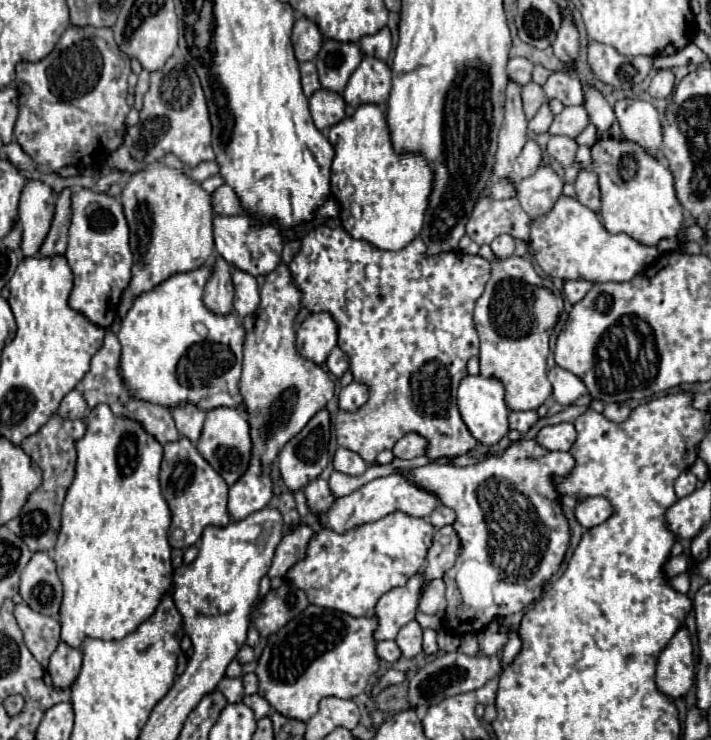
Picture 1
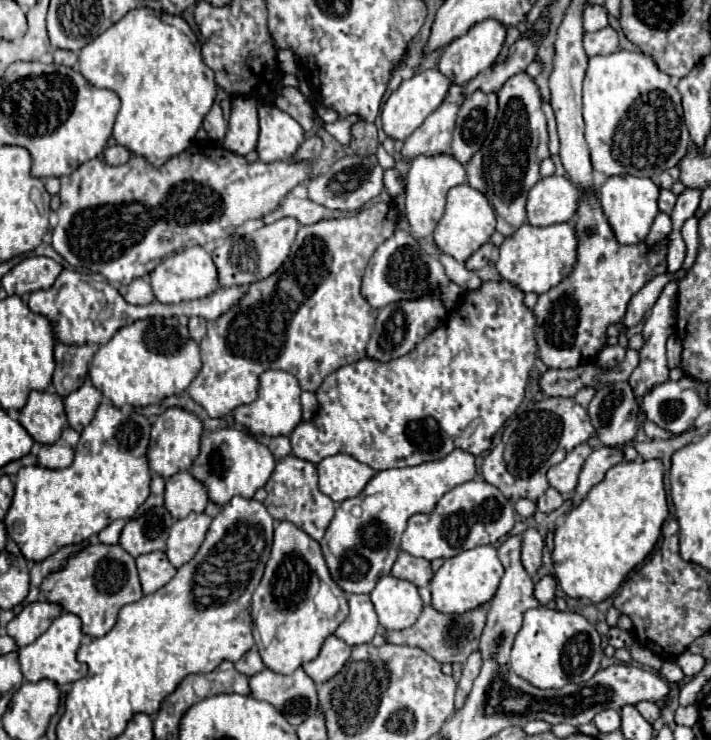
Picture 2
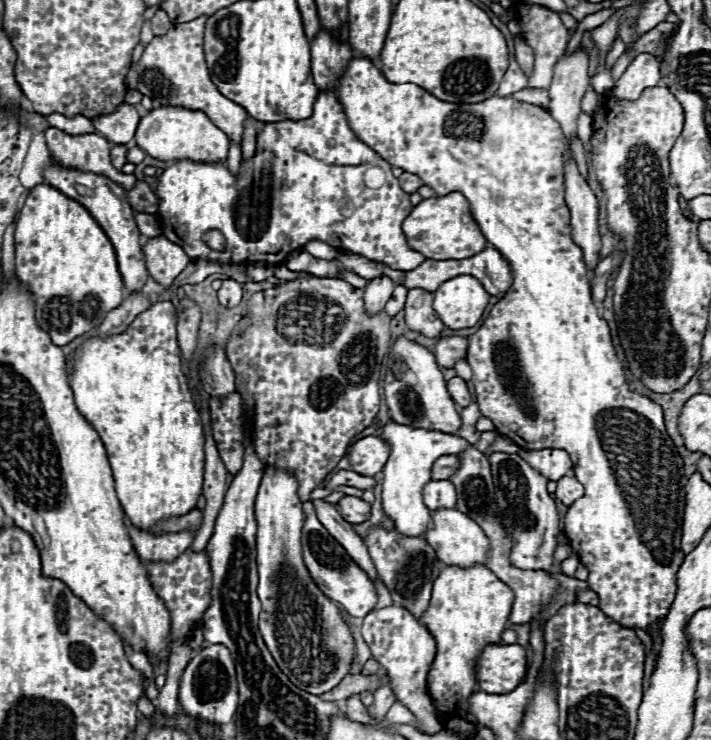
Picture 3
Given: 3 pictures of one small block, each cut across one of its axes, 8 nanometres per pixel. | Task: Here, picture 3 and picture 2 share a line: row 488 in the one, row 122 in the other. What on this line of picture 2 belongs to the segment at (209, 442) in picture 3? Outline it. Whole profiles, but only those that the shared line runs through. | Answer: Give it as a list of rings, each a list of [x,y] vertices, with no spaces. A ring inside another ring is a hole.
[[[214,104],[210,108],[210,112],[204,118],[204,130],[208,132],[208,136],[216,142],[222,142],[226,136],[226,120],[222,116],[222,108],[220,104]]]

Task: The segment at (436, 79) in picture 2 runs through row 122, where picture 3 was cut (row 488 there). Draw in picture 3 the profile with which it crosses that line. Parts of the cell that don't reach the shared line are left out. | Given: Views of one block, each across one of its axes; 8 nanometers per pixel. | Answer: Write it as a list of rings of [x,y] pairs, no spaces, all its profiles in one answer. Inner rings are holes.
[[[390,420],[382,428],[382,438],[390,444],[390,456],[382,470],[382,506],[384,512],[394,520],[394,526],[398,532],[408,536],[424,536],[424,532],[430,528],[430,510],[422,504],[422,488],[430,478],[430,468],[438,456],[444,456],[446,452],[460,454],[468,448],[468,442],[464,438],[446,434],[446,432],[434,432],[424,428],[410,428],[410,424],[398,424]]]

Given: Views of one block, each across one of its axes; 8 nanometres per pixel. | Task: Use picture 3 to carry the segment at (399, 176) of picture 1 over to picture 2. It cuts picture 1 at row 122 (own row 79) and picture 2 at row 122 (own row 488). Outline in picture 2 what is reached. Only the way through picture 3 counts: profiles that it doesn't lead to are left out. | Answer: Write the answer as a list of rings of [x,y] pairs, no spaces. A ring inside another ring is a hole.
[[[618,50],[608,56],[592,56],[588,60],[584,78],[584,136],[590,148],[594,170],[606,176],[630,174],[654,178],[664,170],[676,166],[690,146],[688,128],[682,116],[680,92],[670,82],[670,76],[662,72],[656,60],[644,52]]]

